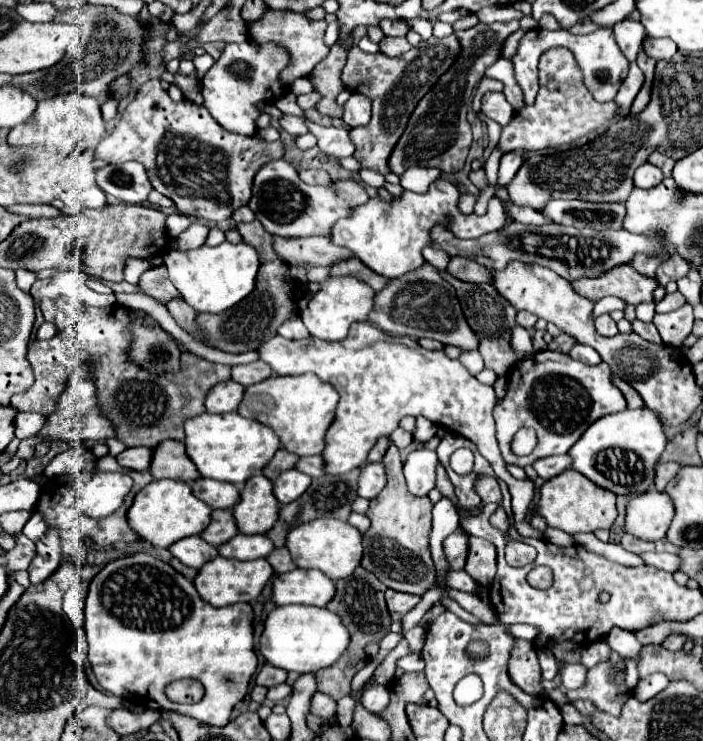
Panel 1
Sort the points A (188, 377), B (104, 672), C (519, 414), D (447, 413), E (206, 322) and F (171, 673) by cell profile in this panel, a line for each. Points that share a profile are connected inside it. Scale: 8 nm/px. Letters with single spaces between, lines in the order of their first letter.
A
B F
C
D
E

